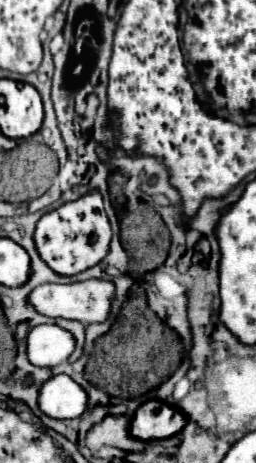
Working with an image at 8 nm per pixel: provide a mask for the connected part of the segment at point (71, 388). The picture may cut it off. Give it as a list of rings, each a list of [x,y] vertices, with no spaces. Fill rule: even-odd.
[[[66,374],[52,376],[48,382],[40,386],[38,392],[40,412],[56,420],[78,418],[86,410],[86,404],[86,392]]]

